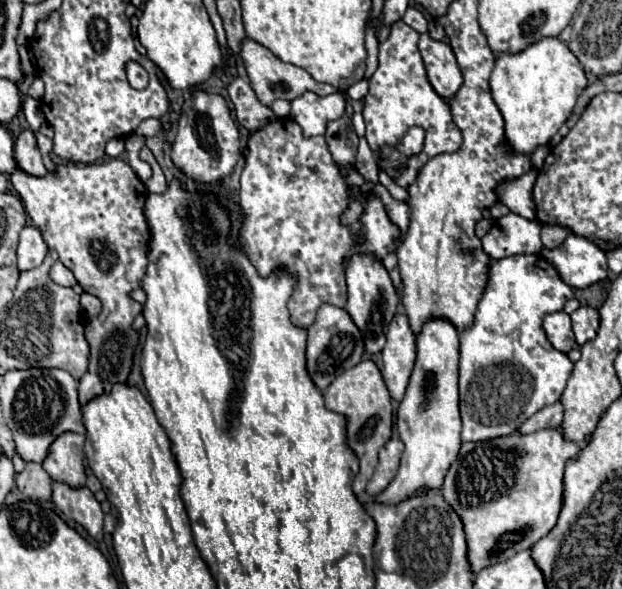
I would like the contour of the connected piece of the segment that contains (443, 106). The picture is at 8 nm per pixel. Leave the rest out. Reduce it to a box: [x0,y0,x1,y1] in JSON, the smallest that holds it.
[363,21,461,189]

